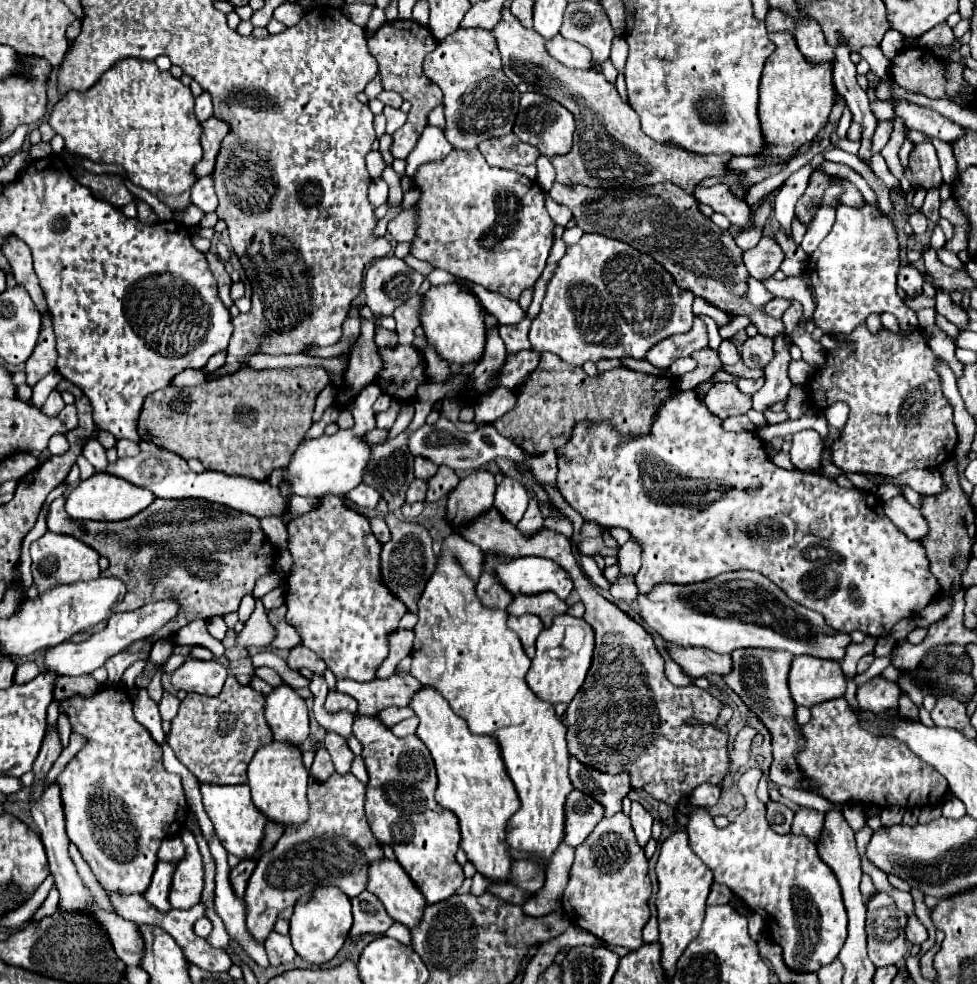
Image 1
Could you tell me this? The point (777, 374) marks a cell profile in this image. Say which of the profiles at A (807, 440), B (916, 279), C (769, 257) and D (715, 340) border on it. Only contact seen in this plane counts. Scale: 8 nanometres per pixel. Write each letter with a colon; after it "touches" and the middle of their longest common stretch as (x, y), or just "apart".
A: apart
B: apart
C: apart
D: apart

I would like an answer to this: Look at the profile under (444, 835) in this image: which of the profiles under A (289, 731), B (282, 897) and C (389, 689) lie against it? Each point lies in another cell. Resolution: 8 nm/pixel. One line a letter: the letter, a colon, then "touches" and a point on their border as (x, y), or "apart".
A: apart
B: touches (367, 818)
C: touches (365, 715)

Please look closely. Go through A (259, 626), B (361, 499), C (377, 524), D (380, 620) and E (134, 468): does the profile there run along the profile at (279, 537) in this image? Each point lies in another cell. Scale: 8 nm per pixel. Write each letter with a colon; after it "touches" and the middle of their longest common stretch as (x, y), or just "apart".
A: apart
B: apart
C: apart
D: touches (286, 536)
E: touches (270, 515)

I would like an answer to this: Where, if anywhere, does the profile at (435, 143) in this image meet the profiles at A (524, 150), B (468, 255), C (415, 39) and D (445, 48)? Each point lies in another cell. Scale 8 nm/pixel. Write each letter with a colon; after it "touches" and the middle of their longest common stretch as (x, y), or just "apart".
A: apart
B: touches (433, 162)
C: touches (417, 140)
D: touches (448, 139)

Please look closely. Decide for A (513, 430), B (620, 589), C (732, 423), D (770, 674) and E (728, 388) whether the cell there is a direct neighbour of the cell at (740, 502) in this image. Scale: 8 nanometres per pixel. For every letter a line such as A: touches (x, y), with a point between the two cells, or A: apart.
A: touches (615, 428)
B: touches (636, 584)
C: touches (734, 431)
D: apart
E: touches (710, 411)

